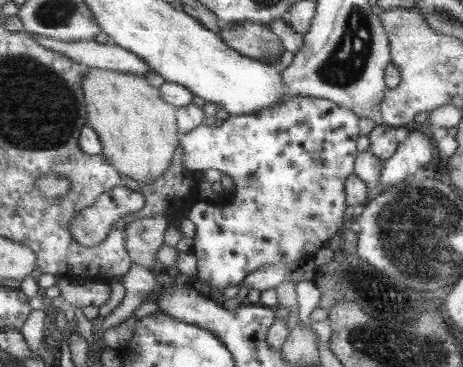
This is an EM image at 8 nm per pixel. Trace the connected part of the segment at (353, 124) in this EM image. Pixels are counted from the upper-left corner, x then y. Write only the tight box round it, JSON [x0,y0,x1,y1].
[180,95,360,289]

